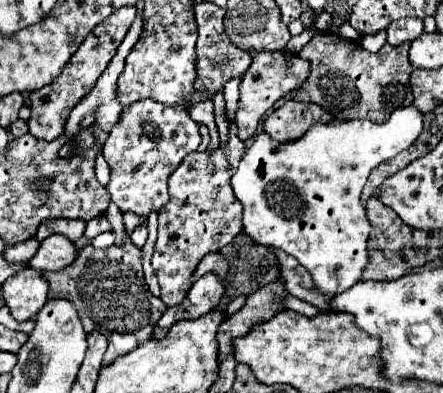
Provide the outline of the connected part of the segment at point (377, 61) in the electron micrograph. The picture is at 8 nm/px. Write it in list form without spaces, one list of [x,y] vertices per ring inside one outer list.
[[[314,35],[298,53],[312,65],[308,79],[300,87],[300,93],[308,97],[302,101],[320,105],[338,121],[366,119],[372,109],[392,113],[398,107],[408,107],[414,101],[410,91],[412,65],[408,63],[408,49],[410,43],[402,43],[398,47],[384,45],[378,53],[368,53],[358,43],[340,39],[338,35]]]

